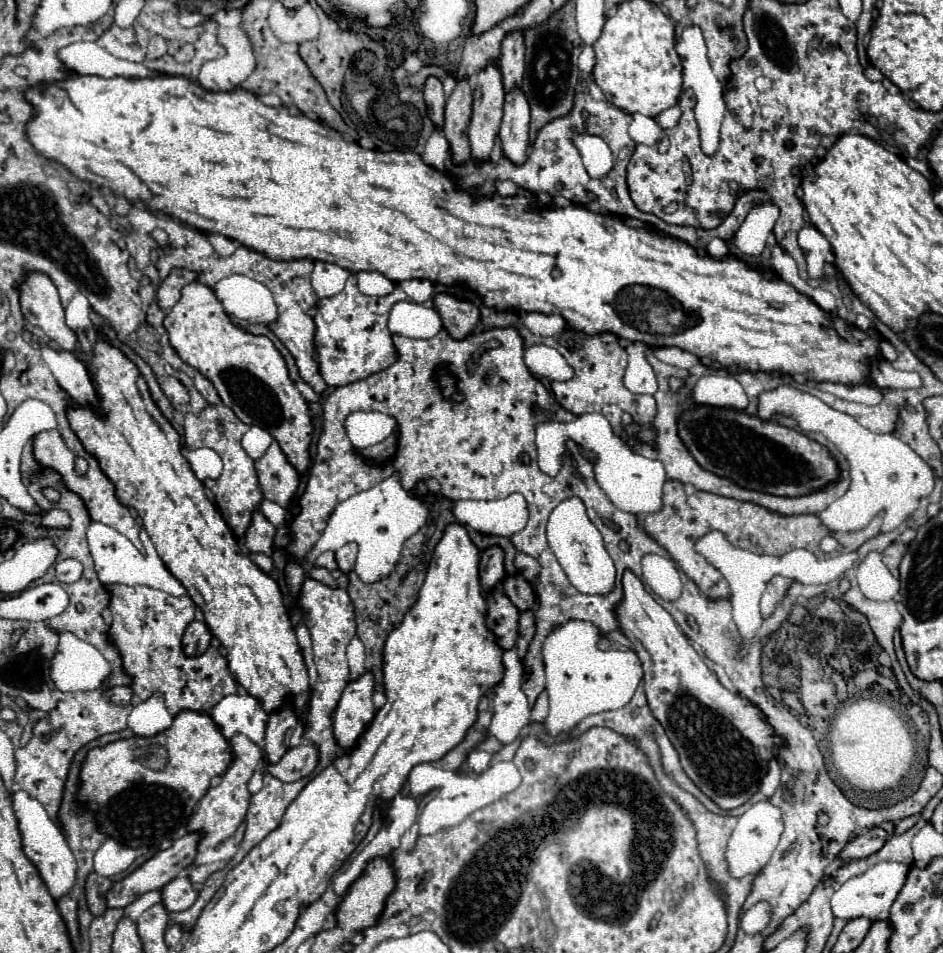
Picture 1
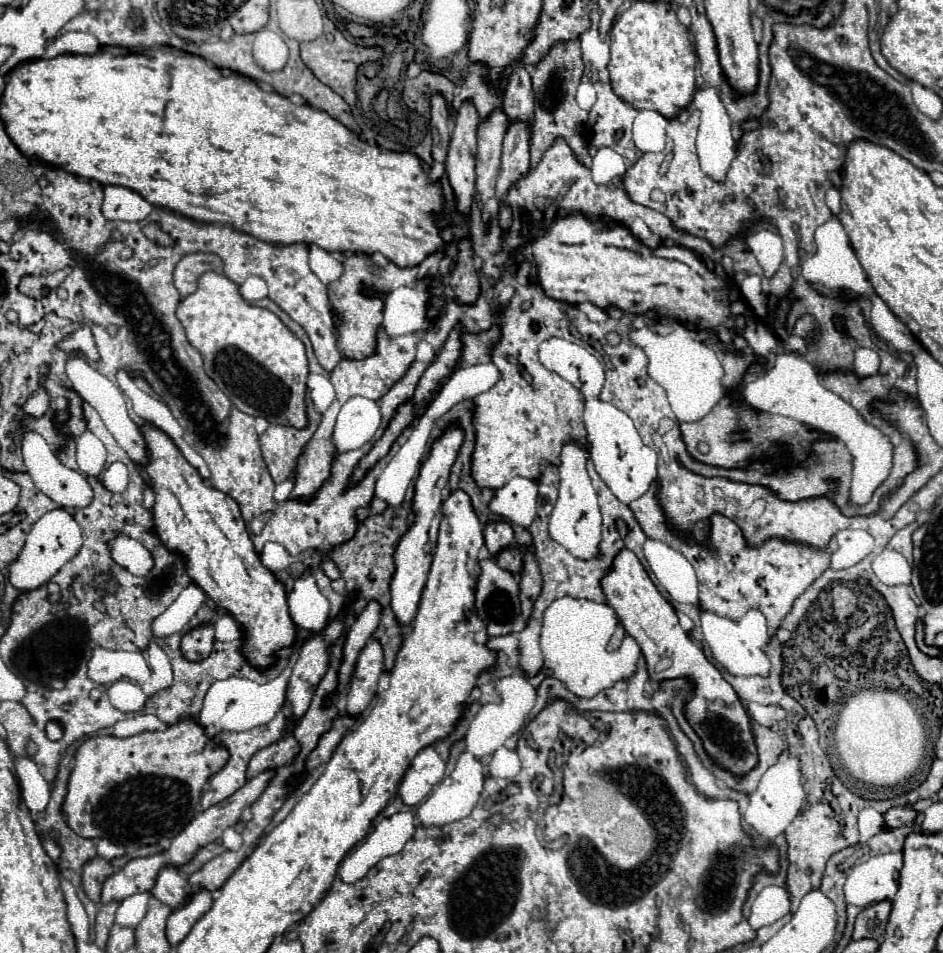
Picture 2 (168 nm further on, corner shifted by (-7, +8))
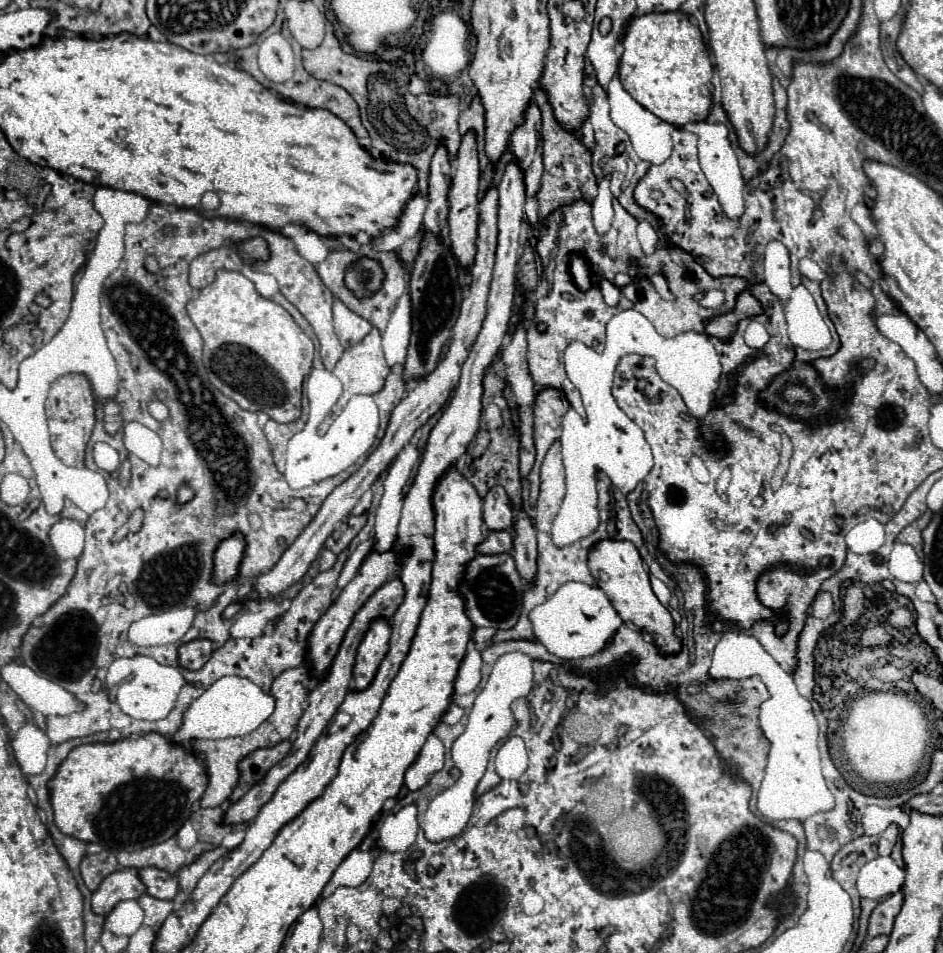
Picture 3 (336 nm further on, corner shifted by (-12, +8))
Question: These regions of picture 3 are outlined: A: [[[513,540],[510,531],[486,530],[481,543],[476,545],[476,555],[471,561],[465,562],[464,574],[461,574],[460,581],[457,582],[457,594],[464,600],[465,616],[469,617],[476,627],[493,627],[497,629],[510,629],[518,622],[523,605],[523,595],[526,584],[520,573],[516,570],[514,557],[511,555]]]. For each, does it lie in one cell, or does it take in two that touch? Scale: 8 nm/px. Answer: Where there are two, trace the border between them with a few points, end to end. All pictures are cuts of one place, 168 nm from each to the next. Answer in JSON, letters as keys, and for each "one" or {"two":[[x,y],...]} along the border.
{"A":{"two":[[510,553],[497,552],[495,554],[485,554],[478,552],[476,554]]}}

